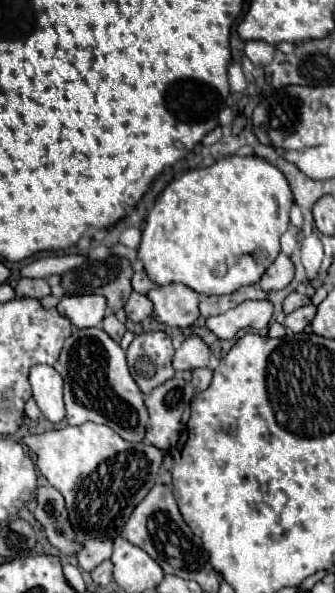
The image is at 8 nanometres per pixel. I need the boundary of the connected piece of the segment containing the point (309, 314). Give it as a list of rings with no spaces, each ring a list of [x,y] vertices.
[[[315,304],[301,306],[299,310],[295,310],[295,312],[287,314],[287,318],[285,318],[283,326],[285,326],[285,328],[289,328],[289,330],[293,330],[293,332],[303,332],[303,328],[305,328],[307,324],[311,324],[311,320],[315,318],[315,310],[317,310],[317,306],[315,306]]]

